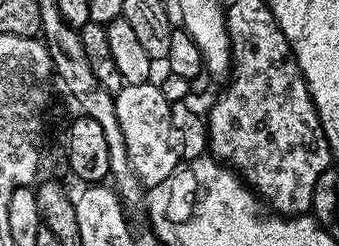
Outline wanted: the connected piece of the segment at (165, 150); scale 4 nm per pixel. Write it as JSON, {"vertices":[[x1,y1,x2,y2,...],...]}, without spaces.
{"vertices":[[156,84,122,85,113,98,115,115,119,119,119,131,123,131,123,143,127,145,127,155,135,175,139,175,142,186,152,187,163,183,171,171,179,164,177,150,173,148,171,131,171,102]]}

